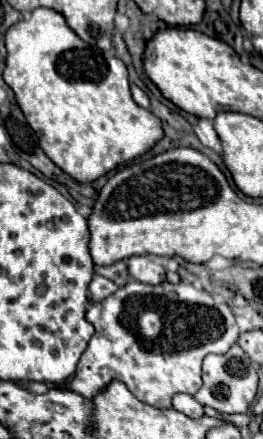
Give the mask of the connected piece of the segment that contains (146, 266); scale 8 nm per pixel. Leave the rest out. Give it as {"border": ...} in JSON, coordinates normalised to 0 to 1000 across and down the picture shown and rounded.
{"border":[[[510,581],[487,590],[487,626],[510,640],[532,640],[555,649],[601,649],[631,640],[624,608],[586,585],[555,585],[555,581]]]}

